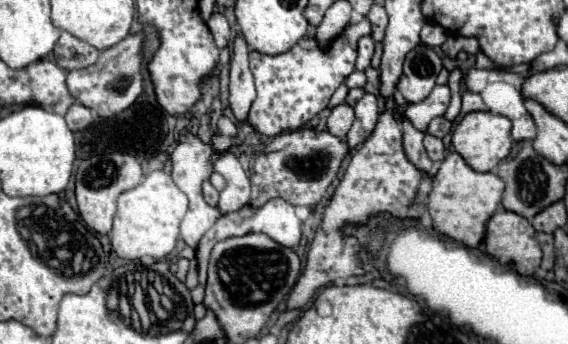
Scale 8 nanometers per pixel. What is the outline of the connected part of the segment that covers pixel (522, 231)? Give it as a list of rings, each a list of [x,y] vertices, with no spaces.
[[[498,210],[488,222],[484,242],[486,242],[486,252],[490,256],[494,256],[502,266],[512,266],[522,276],[532,276],[534,270],[540,266],[542,250],[536,240],[536,230],[528,220],[524,220],[524,216],[516,216],[516,212]]]

